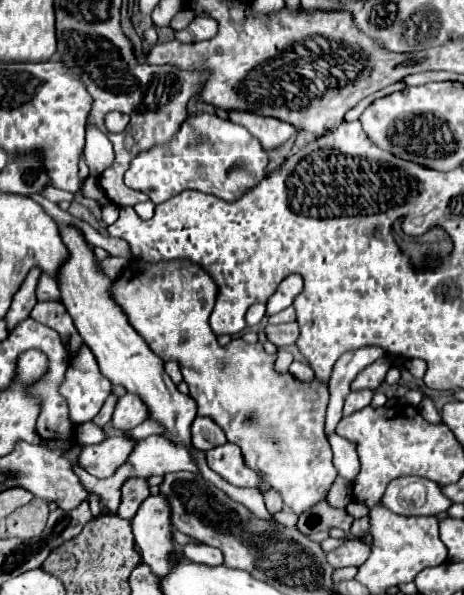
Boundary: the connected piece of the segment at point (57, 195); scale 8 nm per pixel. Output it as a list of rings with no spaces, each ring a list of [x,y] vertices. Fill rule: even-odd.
[[[47,185],[43,190],[51,190],[50,194],[47,193],[46,196],[52,196],[52,202],[60,203],[61,201],[69,201],[72,202],[74,199],[74,194],[68,191],[63,191],[53,187],[52,185]]]

